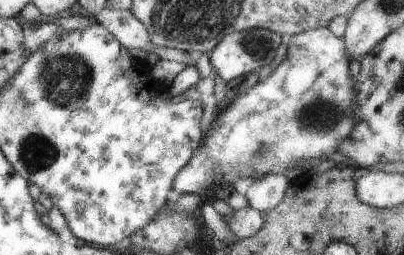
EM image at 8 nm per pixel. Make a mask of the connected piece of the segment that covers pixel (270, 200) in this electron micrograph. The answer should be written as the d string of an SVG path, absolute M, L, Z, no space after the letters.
M266 174L256 180L244 194L251 208L265 213L284 199L290 182L284 174Z

